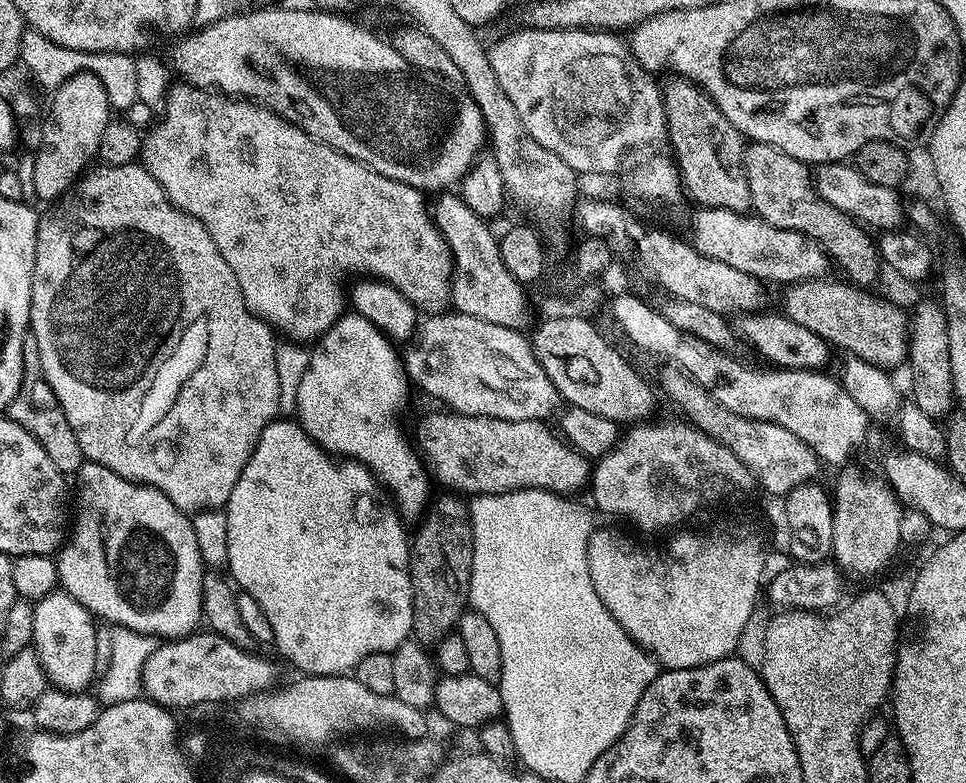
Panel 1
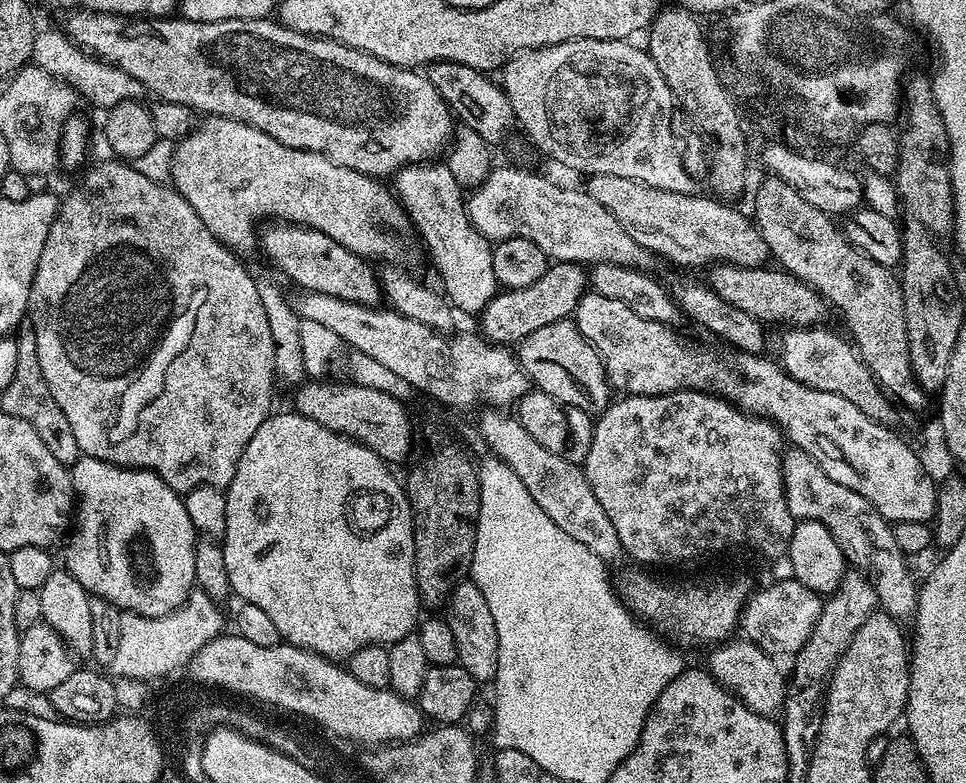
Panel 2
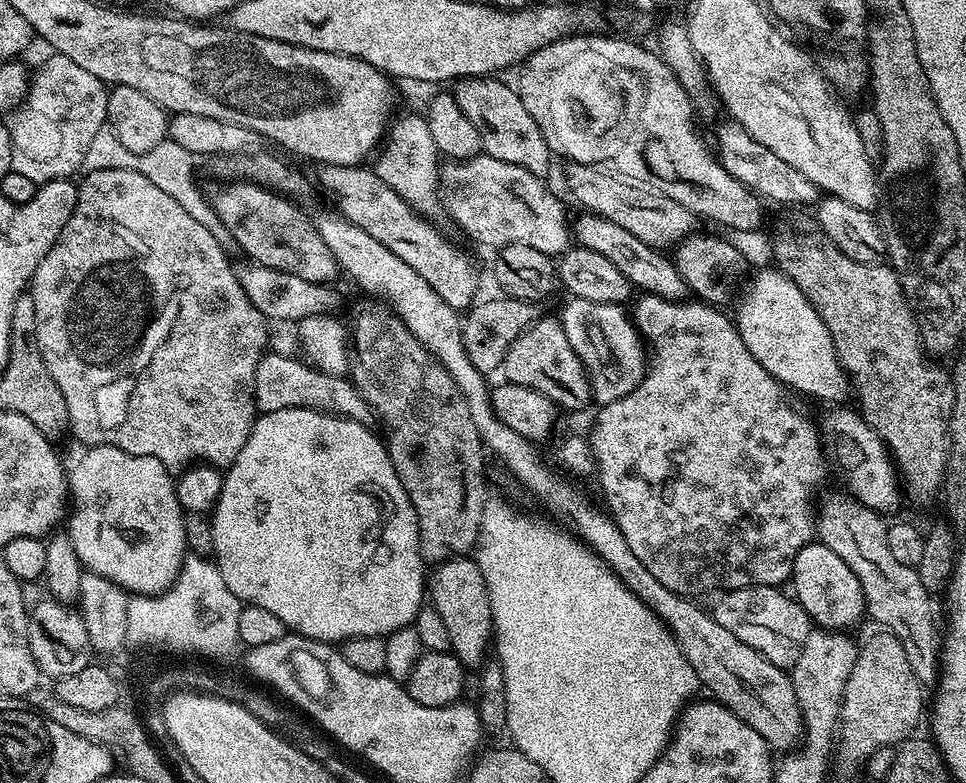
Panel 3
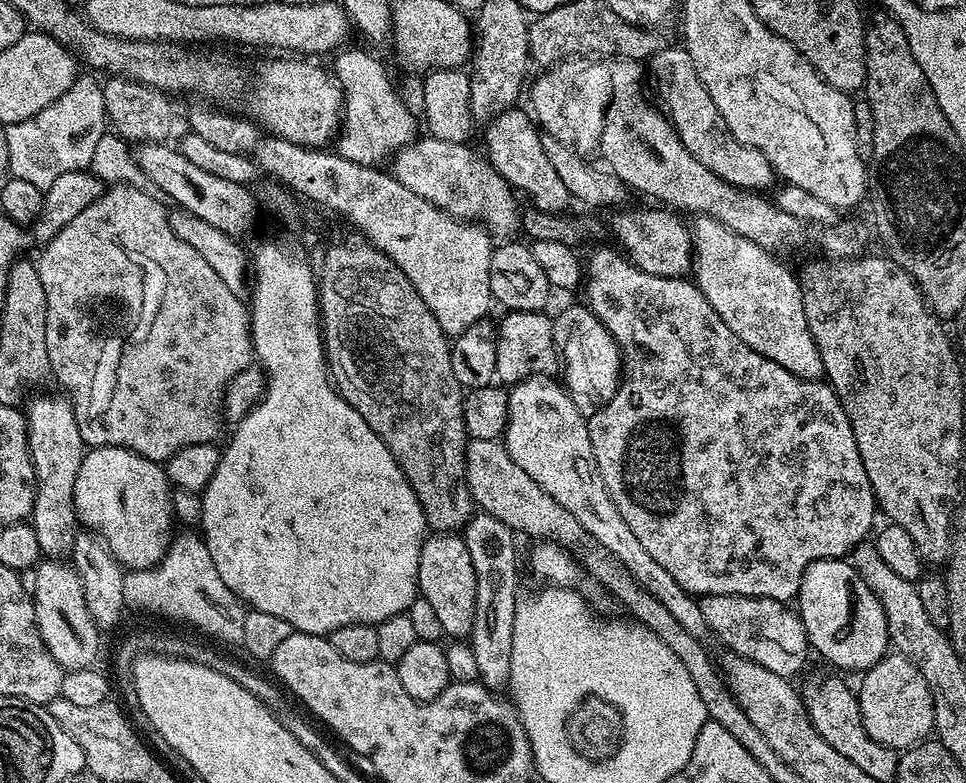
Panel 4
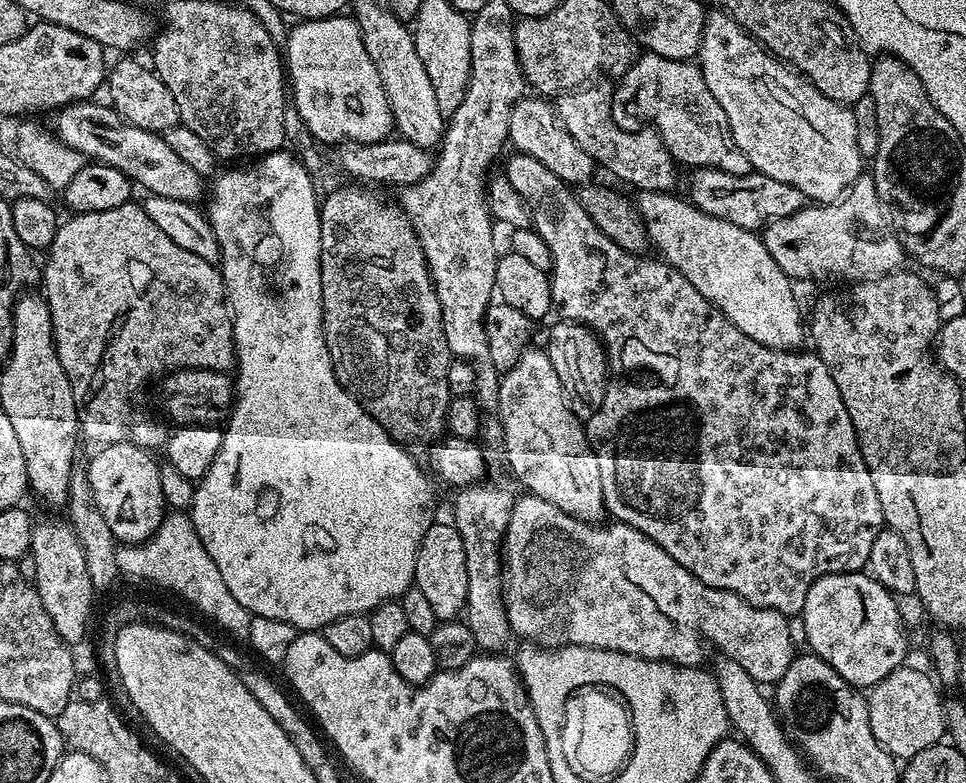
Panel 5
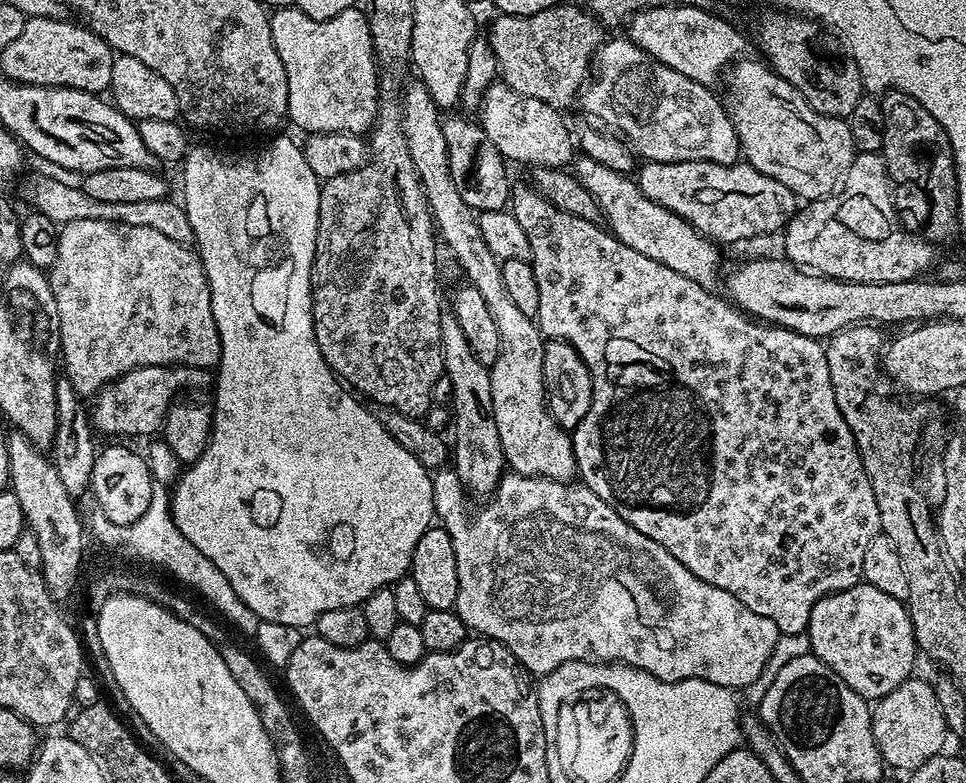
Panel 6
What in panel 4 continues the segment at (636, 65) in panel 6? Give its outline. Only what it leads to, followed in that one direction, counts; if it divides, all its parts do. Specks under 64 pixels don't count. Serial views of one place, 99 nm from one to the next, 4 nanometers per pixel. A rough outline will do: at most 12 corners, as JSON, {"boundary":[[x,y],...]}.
{"boundary":[[683,46],[651,57],[680,141],[735,188],[768,190],[762,153],[738,142]]}

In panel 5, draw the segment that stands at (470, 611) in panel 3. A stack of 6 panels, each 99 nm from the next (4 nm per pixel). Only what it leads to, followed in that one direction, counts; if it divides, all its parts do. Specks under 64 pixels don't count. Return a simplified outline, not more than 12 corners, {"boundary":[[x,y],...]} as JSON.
{"boundary":[[452,522],[418,546],[414,586],[437,621],[467,602],[466,553]]}

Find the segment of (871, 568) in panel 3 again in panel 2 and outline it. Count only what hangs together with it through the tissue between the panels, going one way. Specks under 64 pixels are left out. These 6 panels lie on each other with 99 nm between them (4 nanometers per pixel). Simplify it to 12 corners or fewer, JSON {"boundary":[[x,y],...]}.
{"boundary":[[802,449],[782,459],[793,520],[822,522],[882,611],[916,615],[892,524]]}

